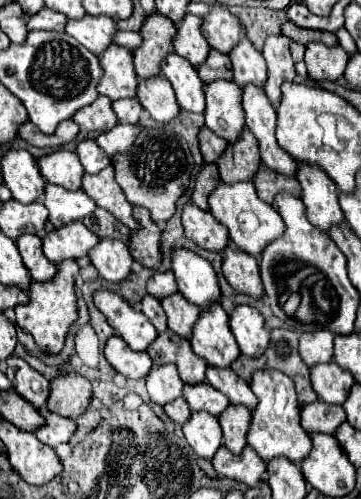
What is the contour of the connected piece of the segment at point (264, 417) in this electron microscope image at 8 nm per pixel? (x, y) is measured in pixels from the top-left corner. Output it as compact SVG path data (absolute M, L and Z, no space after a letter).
M259 370L251 376L249 386L257 396L257 406L251 410L247 444L265 462L277 456L287 456L291 462L301 464L301 460L311 452L311 438L299 424L299 402L295 396L293 380L277 370Z

